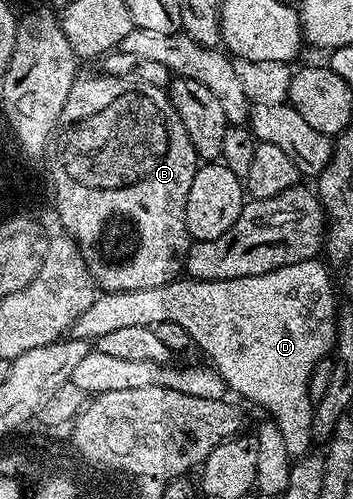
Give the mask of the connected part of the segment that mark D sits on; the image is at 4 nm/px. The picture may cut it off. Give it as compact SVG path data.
M313 260L290 264L262 276L242 276L234 280L198 280L181 277L158 288L142 288L134 292L100 292L94 304L74 320L70 334L74 338L95 340L118 328L156 327L163 322L180 324L186 328L191 345L212 358L214 367L225 387L241 394L248 402L269 410L271 421L278 424L278 432L286 440L286 452L292 459L303 458L313 449L312 411L314 404L308 395L310 376L319 362L329 357L336 348L336 290L332 287L329 267Z

